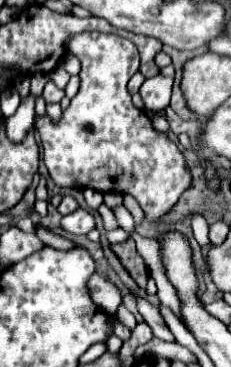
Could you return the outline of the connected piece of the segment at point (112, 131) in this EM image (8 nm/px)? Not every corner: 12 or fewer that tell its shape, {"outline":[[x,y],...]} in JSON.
{"outline":[[84,32],[80,92],[34,122],[60,186],[158,220],[190,188],[126,84],[136,44]]}

